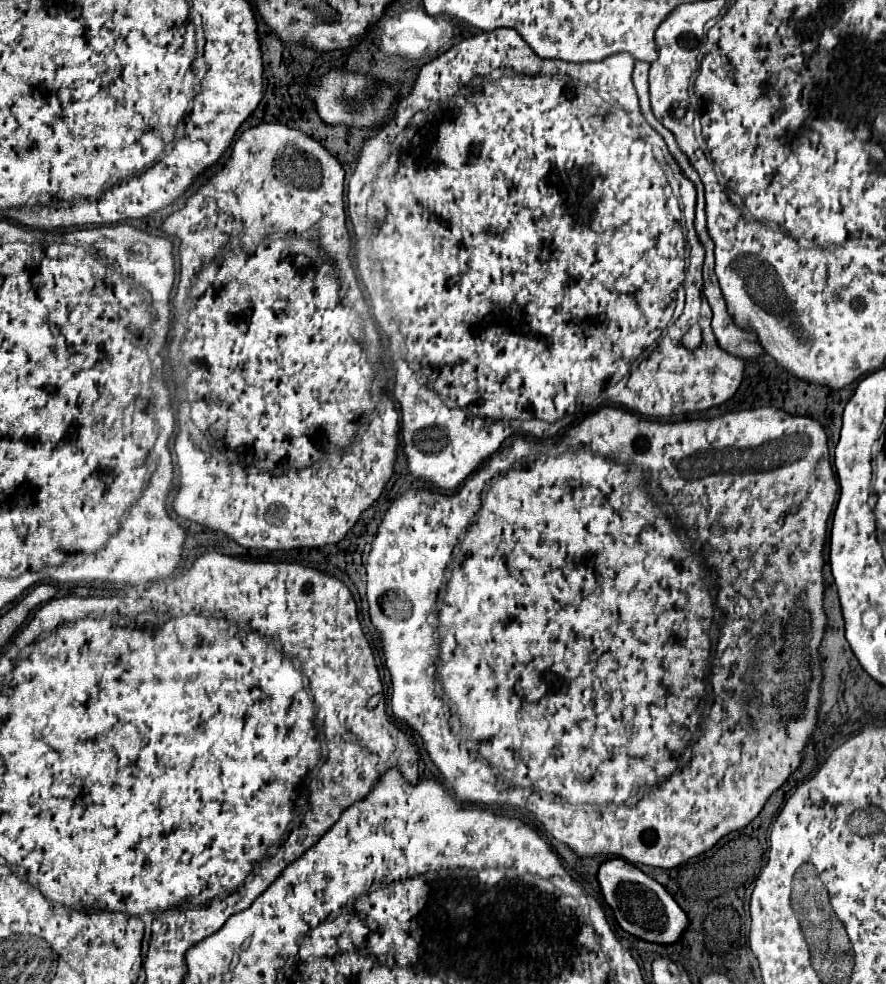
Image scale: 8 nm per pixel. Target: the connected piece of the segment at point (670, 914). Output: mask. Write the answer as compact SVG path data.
M621 858L607 860L605 864L601 864L599 884L603 890L605 902L615 912L619 926L625 932L629 932L645 942L671 946L671 944L679 942L681 936L685 934L685 930L689 928L687 914L679 908L679 904L671 898L671 894L659 882L655 882L653 878L643 874L637 866L629 866L629 862L625 862Z

